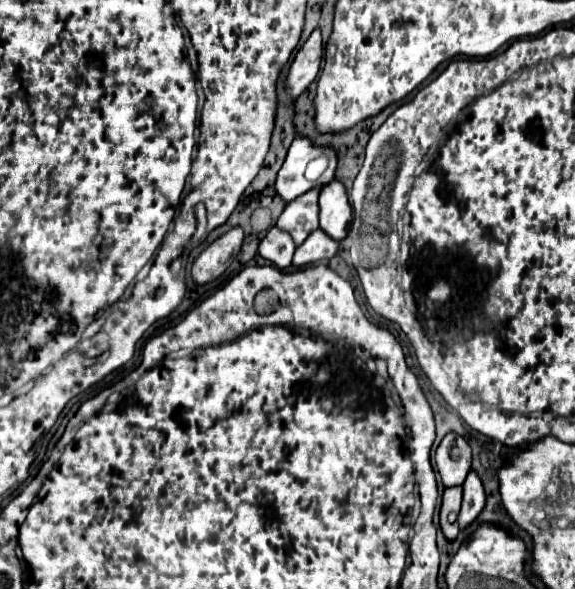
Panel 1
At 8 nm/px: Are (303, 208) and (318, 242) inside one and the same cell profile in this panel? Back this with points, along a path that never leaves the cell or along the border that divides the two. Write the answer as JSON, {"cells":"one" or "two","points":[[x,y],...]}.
{"cells":"two","points":[[296,246],[302,245],[305,242],[305,239],[307,239],[307,237],[309,237],[309,235],[313,231],[316,231],[320,228]]}

